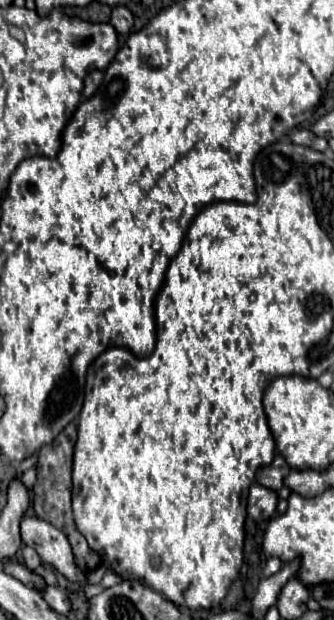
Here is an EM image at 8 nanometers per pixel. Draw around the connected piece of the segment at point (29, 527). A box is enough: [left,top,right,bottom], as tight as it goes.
[21,516,87,584]

